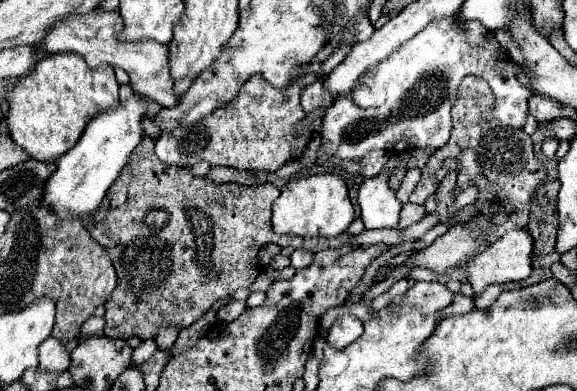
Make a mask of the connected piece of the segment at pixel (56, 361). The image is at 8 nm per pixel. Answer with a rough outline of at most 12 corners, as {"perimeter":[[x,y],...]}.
{"perimeter":[[47,338],[39,344],[39,370],[65,372],[71,356],[65,342]]}

